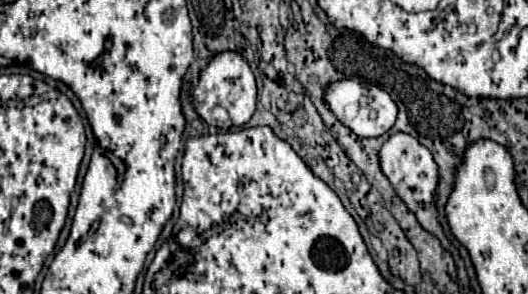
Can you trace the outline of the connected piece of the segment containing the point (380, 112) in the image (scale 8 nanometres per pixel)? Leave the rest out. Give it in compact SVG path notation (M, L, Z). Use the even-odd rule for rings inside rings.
M353 79L331 83L325 101L331 107L331 111L337 115L337 119L345 123L359 137L379 137L392 128L397 118L398 107L385 89L377 85L363 85Z

